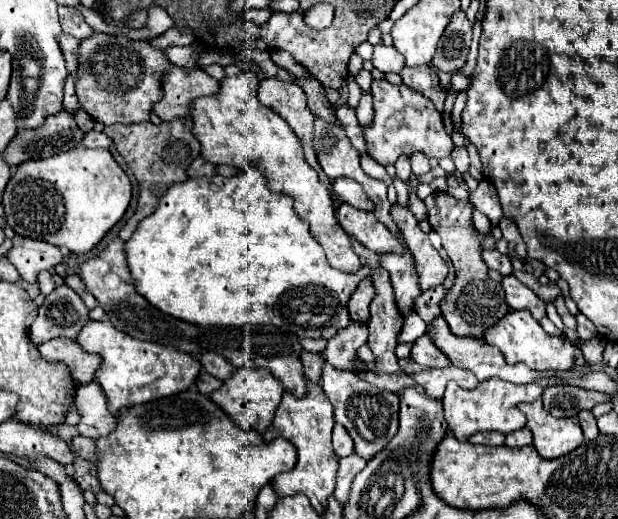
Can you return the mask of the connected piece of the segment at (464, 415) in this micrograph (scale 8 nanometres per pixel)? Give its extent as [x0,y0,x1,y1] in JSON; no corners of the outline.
[442,379,542,439]

